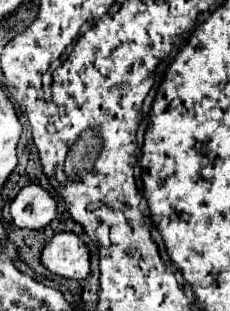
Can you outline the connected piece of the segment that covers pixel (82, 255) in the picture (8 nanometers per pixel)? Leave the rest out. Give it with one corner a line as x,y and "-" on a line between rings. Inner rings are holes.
56,233
42,251
42,263
54,275
84,279
90,273
90,247
74,233

